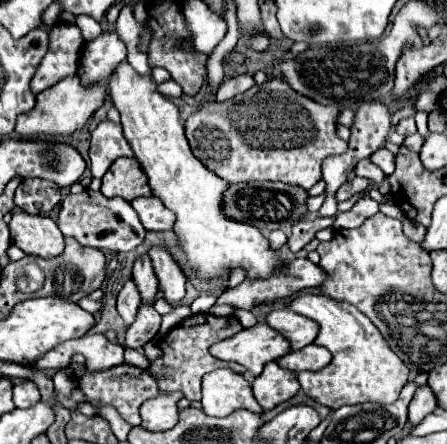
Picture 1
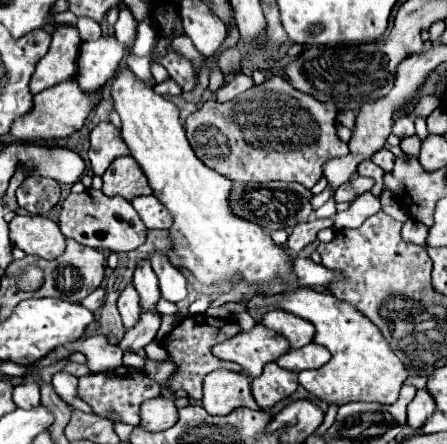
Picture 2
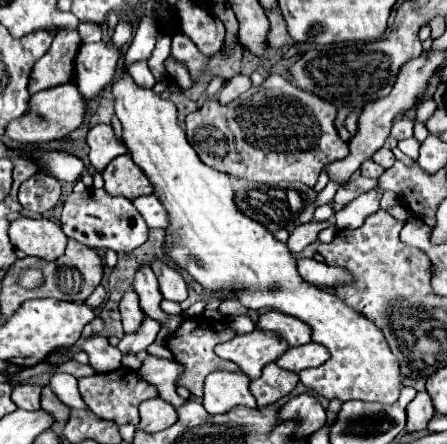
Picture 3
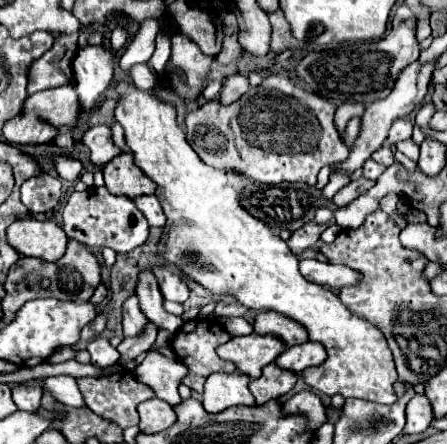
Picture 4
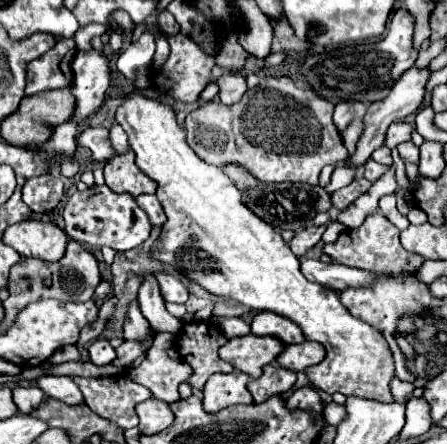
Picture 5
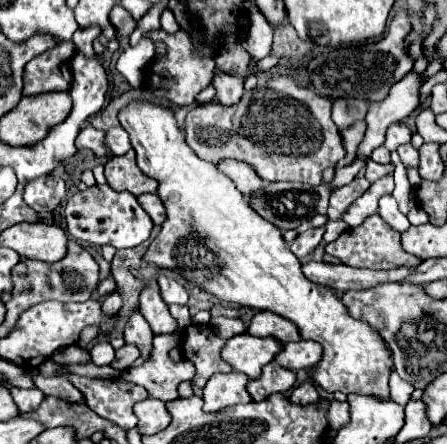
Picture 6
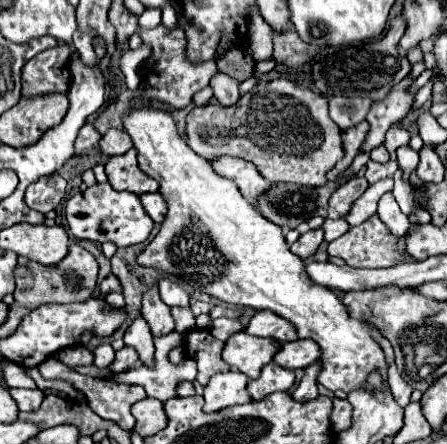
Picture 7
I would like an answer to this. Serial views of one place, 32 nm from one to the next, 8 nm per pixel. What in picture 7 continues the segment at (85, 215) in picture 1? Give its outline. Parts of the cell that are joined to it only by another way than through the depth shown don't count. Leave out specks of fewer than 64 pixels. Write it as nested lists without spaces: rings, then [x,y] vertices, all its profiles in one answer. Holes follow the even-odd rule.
[[[108,182],[94,184],[86,188],[86,192],[80,192],[72,196],[66,204],[64,216],[70,226],[70,234],[80,240],[92,240],[92,242],[114,242],[116,246],[132,246],[138,242],[144,242],[150,236],[150,230],[154,226],[152,218],[146,214],[140,198],[132,192],[118,192]]]

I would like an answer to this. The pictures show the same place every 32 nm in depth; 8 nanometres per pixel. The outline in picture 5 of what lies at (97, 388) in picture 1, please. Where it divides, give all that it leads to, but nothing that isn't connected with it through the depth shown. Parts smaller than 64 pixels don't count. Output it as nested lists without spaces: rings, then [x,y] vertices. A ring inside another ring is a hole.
[[[74,378],[74,384],[84,394],[84,402],[98,416],[116,422],[120,428],[138,426],[138,416],[134,406],[148,400],[152,394],[148,388],[124,378]]]

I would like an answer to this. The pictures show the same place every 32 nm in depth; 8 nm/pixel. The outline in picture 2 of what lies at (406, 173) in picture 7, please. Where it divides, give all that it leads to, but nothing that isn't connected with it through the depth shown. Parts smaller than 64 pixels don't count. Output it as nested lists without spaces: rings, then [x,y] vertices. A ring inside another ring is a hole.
[[[410,136],[410,138],[404,138],[404,140],[400,142],[400,148],[402,148],[402,152],[408,154],[408,156],[418,156],[420,144],[422,144],[422,142],[418,140],[418,136]]]

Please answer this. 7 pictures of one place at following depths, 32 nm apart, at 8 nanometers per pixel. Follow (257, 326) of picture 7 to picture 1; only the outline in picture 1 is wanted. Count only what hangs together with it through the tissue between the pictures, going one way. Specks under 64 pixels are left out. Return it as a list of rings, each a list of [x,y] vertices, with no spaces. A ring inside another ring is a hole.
[[[286,308],[272,310],[266,316],[266,324],[272,326],[276,332],[280,332],[284,338],[288,338],[292,344],[292,350],[300,350],[300,348],[312,344],[316,338],[316,332],[318,332],[316,322],[312,322],[296,312],[290,312]]]

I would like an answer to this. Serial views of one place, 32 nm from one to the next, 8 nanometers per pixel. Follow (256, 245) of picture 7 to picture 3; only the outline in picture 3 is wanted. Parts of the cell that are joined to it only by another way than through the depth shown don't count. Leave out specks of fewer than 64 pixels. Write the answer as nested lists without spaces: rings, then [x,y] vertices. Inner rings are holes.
[[[124,74],[118,82],[114,82],[112,92],[116,96],[116,116],[122,124],[122,138],[126,148],[130,150],[134,162],[142,168],[148,180],[154,184],[154,196],[162,202],[168,212],[170,226],[166,228],[166,256],[174,260],[184,272],[188,272],[198,284],[208,290],[222,292],[228,288],[236,294],[242,306],[252,310],[278,310],[288,316],[294,316],[312,328],[312,340],[326,346],[330,352],[330,360],[318,368],[308,368],[300,372],[300,382],[316,394],[326,396],[328,400],[366,400],[366,402],[380,402],[380,404],[394,404],[400,396],[402,376],[398,370],[398,360],[390,352],[384,334],[364,316],[354,312],[352,308],[344,306],[342,300],[324,288],[308,284],[296,270],[296,258],[288,250],[284,242],[274,238],[268,228],[258,224],[256,220],[248,218],[236,206],[236,192],[232,188],[230,176],[208,168],[192,146],[186,140],[184,130],[178,126],[178,112],[170,100],[162,100],[152,90],[144,90],[134,84],[130,74]]]

